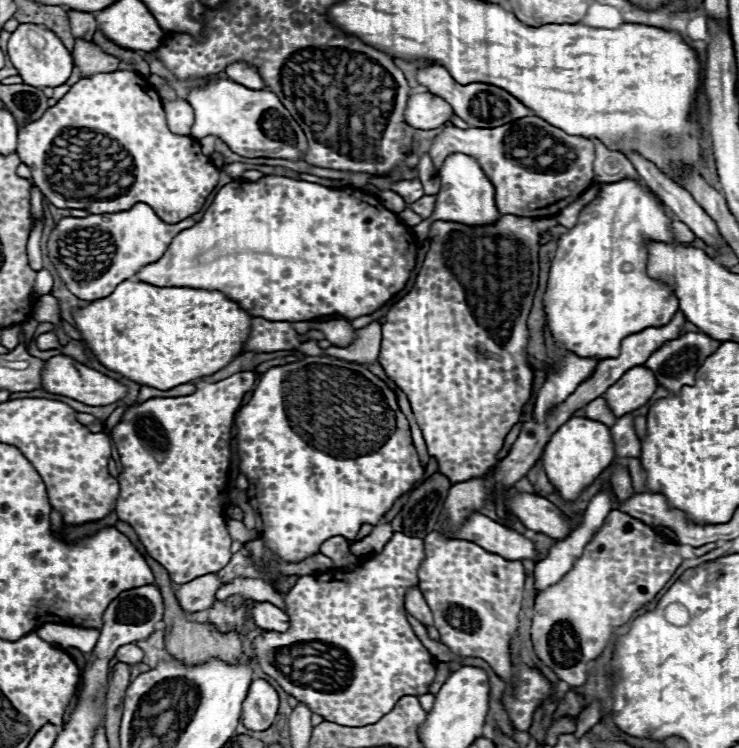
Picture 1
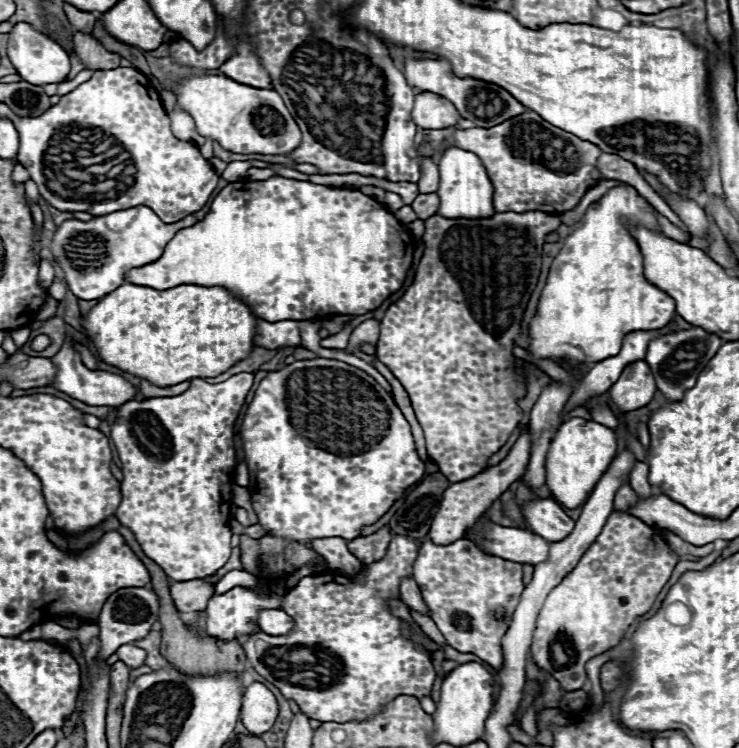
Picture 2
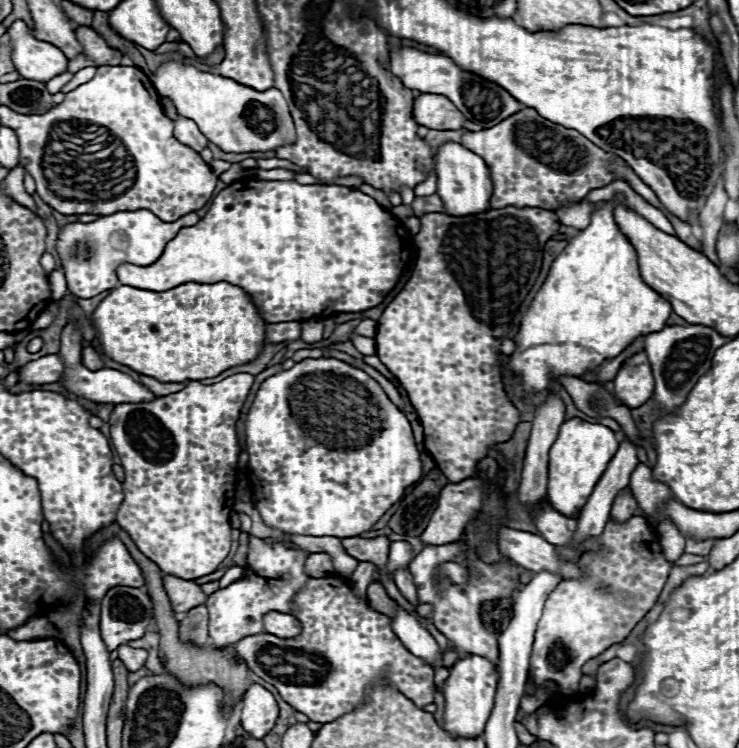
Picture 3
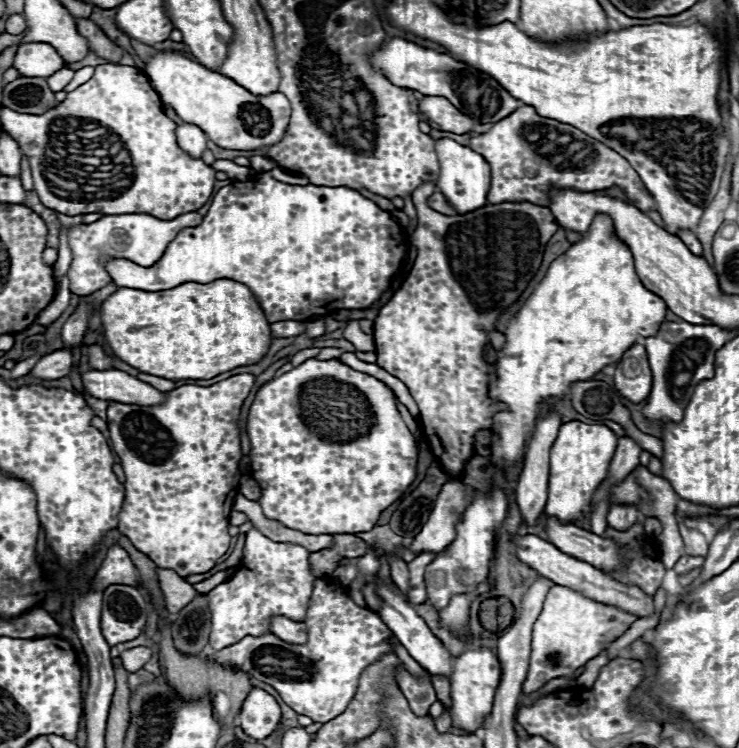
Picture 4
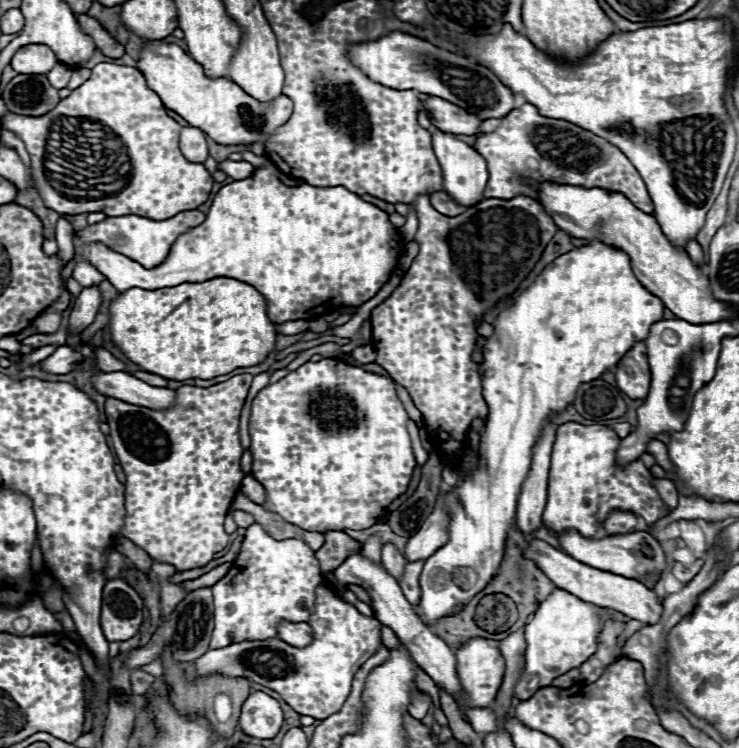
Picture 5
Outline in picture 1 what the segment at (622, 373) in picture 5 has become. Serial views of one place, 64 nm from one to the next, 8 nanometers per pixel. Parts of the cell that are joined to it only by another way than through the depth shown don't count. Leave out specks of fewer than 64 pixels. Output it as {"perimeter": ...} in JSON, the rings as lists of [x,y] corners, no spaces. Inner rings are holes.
{"perimeter":[[[634,366],[628,372],[624,372],[624,376],[616,384],[612,384],[606,390],[604,398],[610,410],[614,412],[614,416],[620,418],[644,406],[656,392],[656,388],[658,384],[654,374],[646,366]]]}

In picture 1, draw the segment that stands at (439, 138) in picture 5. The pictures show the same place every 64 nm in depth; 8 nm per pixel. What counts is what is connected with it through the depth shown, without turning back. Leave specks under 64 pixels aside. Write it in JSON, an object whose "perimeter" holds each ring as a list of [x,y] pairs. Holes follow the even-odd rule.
{"perimeter":[[[460,152],[450,154],[440,168],[440,178],[442,178],[442,186],[440,186],[440,192],[436,194],[434,214],[430,218],[422,220],[420,224],[412,226],[412,232],[416,234],[418,240],[428,238],[428,230],[434,220],[476,226],[476,224],[492,224],[500,218],[500,212],[496,210],[496,204],[494,204],[494,186],[488,180],[488,176],[484,174],[484,170],[480,170],[480,164],[476,162],[476,158],[472,158],[468,154],[460,154]]]}

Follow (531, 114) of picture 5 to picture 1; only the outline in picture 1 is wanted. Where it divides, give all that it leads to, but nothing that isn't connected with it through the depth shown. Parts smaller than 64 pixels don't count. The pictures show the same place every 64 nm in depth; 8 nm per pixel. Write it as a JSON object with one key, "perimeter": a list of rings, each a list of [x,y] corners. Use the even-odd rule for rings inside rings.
{"perimeter":[[[430,92],[412,94],[408,100],[406,122],[414,128],[420,128],[420,130],[440,128],[440,126],[448,124],[452,120],[452,116],[454,116],[452,106],[448,106],[448,102],[444,102],[442,98],[430,94]],[[538,116],[518,118],[498,128],[462,130],[450,124],[434,138],[430,158],[440,168],[454,152],[470,154],[478,160],[496,188],[496,208],[500,214],[552,218],[576,202],[594,180],[594,144],[586,138],[570,136]]]}

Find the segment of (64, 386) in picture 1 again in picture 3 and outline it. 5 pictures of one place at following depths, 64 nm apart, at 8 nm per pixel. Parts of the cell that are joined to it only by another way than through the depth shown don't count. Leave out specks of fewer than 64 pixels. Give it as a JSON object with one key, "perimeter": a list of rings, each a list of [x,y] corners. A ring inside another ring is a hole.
{"perimeter":[[[68,322],[62,330],[62,348],[60,348],[60,356],[64,360],[64,376],[60,378],[60,382],[74,392],[80,398],[98,402],[98,404],[138,404],[138,402],[152,402],[158,396],[154,396],[146,386],[142,386],[140,382],[132,380],[128,374],[118,372],[118,370],[103,368],[97,371],[88,370],[82,366],[80,362],[80,348],[82,348],[82,326],[80,322]]]}

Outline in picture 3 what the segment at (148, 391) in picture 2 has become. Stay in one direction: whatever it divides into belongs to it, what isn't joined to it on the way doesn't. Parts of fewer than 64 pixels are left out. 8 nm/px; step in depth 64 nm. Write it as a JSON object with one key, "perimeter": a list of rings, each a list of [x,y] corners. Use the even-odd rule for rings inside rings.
{"perimeter":[[[140,376],[140,382],[146,386],[146,388],[150,388],[156,396],[166,396],[166,394],[174,394],[174,392],[178,392],[178,390],[182,390],[186,384],[184,382],[160,382],[160,380],[156,380],[156,378],[148,378],[148,376]]]}

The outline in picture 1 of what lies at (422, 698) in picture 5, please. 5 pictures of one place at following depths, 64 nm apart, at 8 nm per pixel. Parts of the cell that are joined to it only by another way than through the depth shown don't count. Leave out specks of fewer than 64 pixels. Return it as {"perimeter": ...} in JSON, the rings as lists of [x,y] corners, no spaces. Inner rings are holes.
{"perimeter":[[[394,532],[380,554],[370,560],[360,560],[352,572],[328,570],[324,574],[302,576],[284,596],[290,628],[286,632],[266,632],[256,636],[250,644],[252,660],[258,660],[264,674],[274,678],[286,694],[304,702],[312,714],[342,726],[374,724],[388,714],[402,696],[428,694],[434,680],[436,660],[416,638],[404,616],[404,594],[410,586],[418,586],[416,572],[422,560],[424,542]]]}

